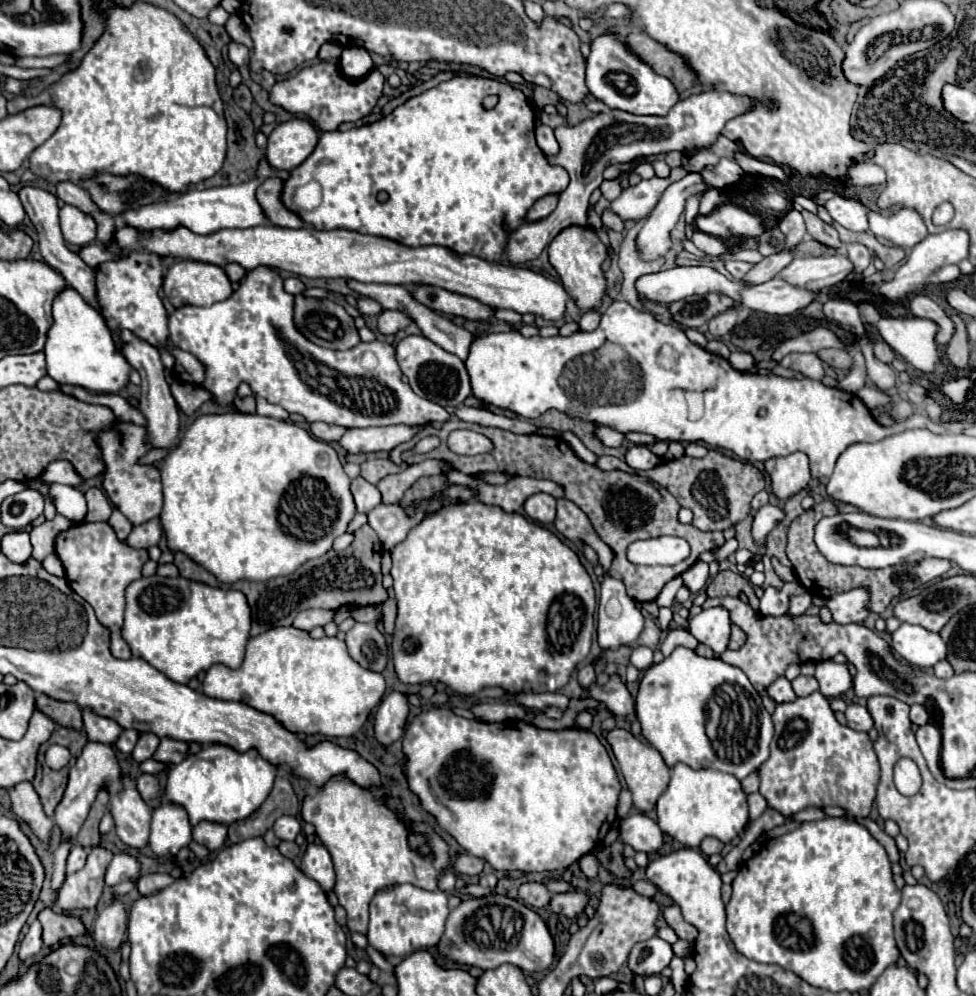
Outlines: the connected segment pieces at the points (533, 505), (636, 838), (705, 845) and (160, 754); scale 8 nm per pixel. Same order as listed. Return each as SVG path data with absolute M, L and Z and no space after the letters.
M535 493L525 501L525 513L539 523L553 521L555 511L557 511L557 499L549 497L547 493Z
M643 813L627 815L621 819L619 833L627 845L631 845L635 851L653 853L663 845L663 831L651 817Z
M705 837L703 841L701 841L701 851L705 853L705 855L713 855L713 853L721 853L723 851L723 843L721 841L717 841L715 837Z
M161 737L157 753L153 753L153 761L161 763L181 763L187 757L187 743L171 737Z

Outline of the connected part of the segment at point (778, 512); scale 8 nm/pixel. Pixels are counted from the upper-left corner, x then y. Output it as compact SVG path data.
M763 505L757 515L755 515L755 521L753 521L753 539L757 543L765 543L761 541L761 537L765 537L779 521L783 521L785 517L785 511L779 507L779 505Z

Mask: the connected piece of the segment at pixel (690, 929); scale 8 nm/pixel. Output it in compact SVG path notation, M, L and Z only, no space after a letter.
M677 905L665 907L663 909L663 917L669 923L669 927L677 933L679 939L687 939L687 941L695 941L697 939L697 929L683 919L681 909L677 909Z

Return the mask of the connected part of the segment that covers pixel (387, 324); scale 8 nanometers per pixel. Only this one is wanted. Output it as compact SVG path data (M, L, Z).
M387 309L379 315L379 331L385 335L395 335L397 331L407 329L409 323L411 323L411 319L405 317L405 313L397 313L397 309L395 311Z

